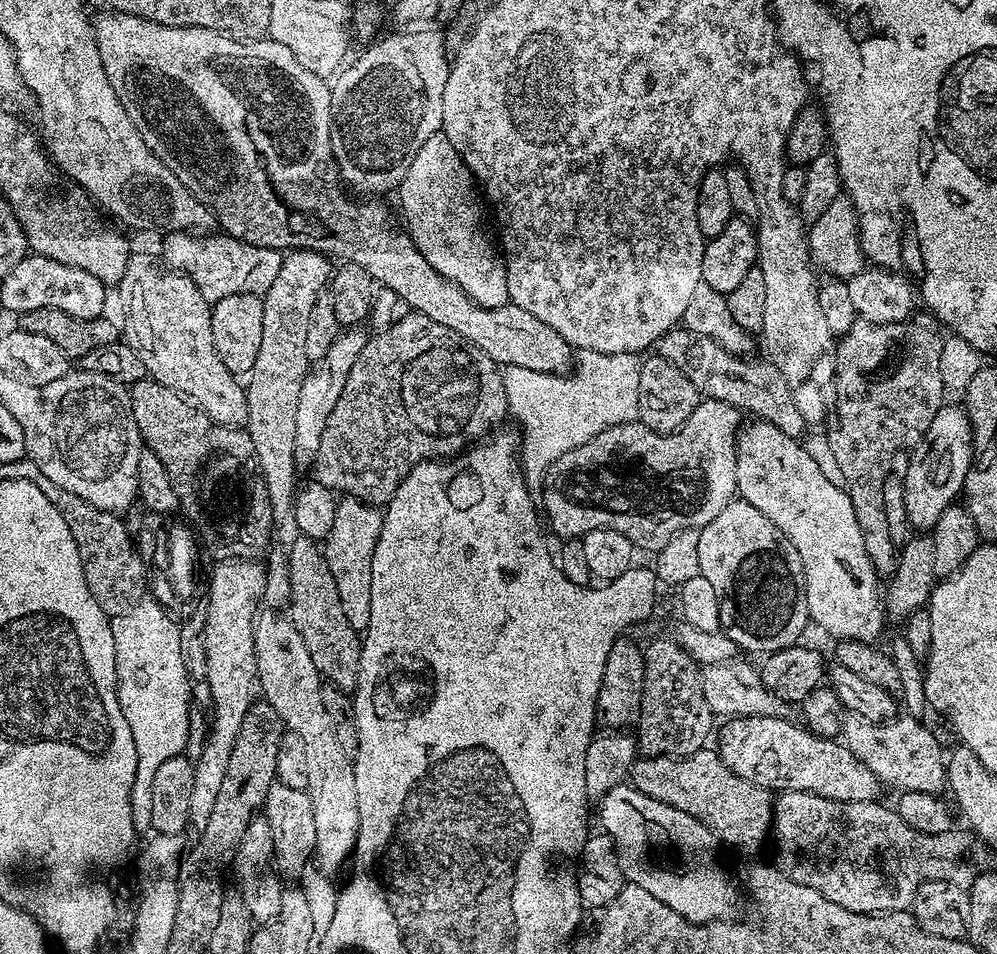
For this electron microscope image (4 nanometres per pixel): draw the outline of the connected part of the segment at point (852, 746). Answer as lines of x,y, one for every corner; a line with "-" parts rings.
900,714
891,720
877,722
865,716
845,715
842,720
842,742
879,777
881,783
890,783
895,790
922,794
945,791
945,749
940,749
935,734
912,716

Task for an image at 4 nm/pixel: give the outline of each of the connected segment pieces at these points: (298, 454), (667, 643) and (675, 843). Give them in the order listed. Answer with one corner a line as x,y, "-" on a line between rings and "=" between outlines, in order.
356,326
341,331
335,342
326,350
324,359
317,370
309,371
302,382
302,394
298,394
298,414
294,417
294,462
297,469
311,469
316,463
316,455
322,438
322,430
326,430
326,422
338,406
338,398
342,398
342,390
346,386
346,378
350,370
354,370
354,362
358,362
358,354
366,346
368,336
360,333
=
674,638
652,640
644,648
644,689
640,722
635,725
634,735
638,748
644,756
689,756
709,743
708,735
712,732
712,720
708,704
702,696
698,665
=
628,782
611,788
598,808
600,824
608,831
607,839
616,849
627,883
642,886
692,923
710,924
727,917
724,915
732,908
730,902
735,900
736,890
716,861
712,833
698,818
642,794

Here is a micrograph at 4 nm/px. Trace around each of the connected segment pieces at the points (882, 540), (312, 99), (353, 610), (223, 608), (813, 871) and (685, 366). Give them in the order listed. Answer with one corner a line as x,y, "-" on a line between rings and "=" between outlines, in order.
924,314
921,320
916,319
898,324
872,324
866,319
857,319
851,330
839,337
835,351
836,429
829,431
827,437
834,458
842,466
845,479
843,489
854,506
854,518
858,518
858,526
864,531
866,554
880,578
891,577
898,563
898,545
890,534
883,497
883,487
886,486
888,476
894,472
892,459
904,447
907,449
913,442
924,437
930,422
934,422
934,414
938,414
938,410
946,404
946,389
942,374
938,371
938,358
942,358
944,345
941,325
928,314
=
107,11
100,12
97,16
94,16
94,35
96,45
100,51
100,57
104,63
104,69
110,78
110,86
114,86
114,94
118,94
126,114
130,114
130,118
136,125
143,126
149,133
151,133
150,131
157,132
162,143
177,144
188,155
184,160
184,164
190,171
201,172
204,176
224,176
224,181
221,182
220,189
216,192
216,197
210,200
210,204
218,217
219,223
220,220
224,223
223,231
227,235
233,236
236,240
245,240
246,243
253,244
259,248
275,248
277,250
312,250
315,248
329,250
328,248
333,248
338,255
344,256
340,258
362,266
372,276
373,280
379,282
383,287
390,288
396,292
399,299
404,304
405,302
410,304
408,306
413,311
421,312
424,316
428,316
439,324
454,330
458,334
462,334
472,344
478,345
481,350
488,352
490,358
496,361
497,364
501,366
514,364
526,366
527,369
538,370
539,372
554,372
557,374
563,373
567,369
564,368
567,364
569,367
574,354
572,345
567,344
557,332
550,330
550,326
546,326
546,322
538,322
538,318
534,318
534,314
530,314
530,310
522,310
522,306
511,302
497,308
484,308
480,304
475,304
459,286
451,284
445,276
438,274
438,270
434,270
434,266
430,266
430,262
426,262
426,258
422,258
422,254
416,248
416,243
413,242
411,236
401,234
400,237
396,237
394,233
388,230
382,209
359,208
351,200
353,197
349,195
341,181
340,169
336,167
336,156
332,152
332,133
334,131
332,114
334,105
332,103
332,90
329,81
325,77
316,76
310,70
306,70
302,66
302,62
298,62
298,58
294,58
294,54
290,54
290,50
286,50
286,46
282,46
282,42
271,38
261,38
251,42
236,40
233,36
228,35
227,32
219,32
209,28
175,28
174,26
166,26
154,20
136,16
133,12
=
345,495
336,505
334,526
328,539
322,544
330,574
334,574
334,586
338,586
342,610
346,613
350,626
354,626
354,630
361,634
370,626
370,578
374,548
378,546
383,525
384,513
379,507
364,504
350,495
=
249,558
246,560
224,560
212,572
212,577
207,577
206,580
206,593
208,592
208,605
204,608
204,635
202,635
202,641
205,646
206,652
206,680
208,682
211,699
210,699
210,727
207,729
207,736
205,738
204,749
200,759
195,761
195,768
193,770
194,782
193,782
193,793
190,796
190,806
188,810
188,821
187,823
191,827
199,830
206,826
206,822
210,819
210,810
214,810
214,802
218,798
218,790
222,790
222,778
226,778
226,766
230,762
230,754
234,750
234,742
238,738
238,734
242,730
242,718
246,718
246,710
254,702
254,696
252,696
252,688
254,692
254,685
257,683
256,678
256,655
254,654
254,630
256,629
256,618
258,615
258,607
256,608
256,603
260,600
260,595
265,595
268,586
268,577
266,575
266,568
262,565
256,564
255,559
=
809,792
779,793
772,810
771,835
774,840
776,836
775,863
794,882
802,882
818,890
818,894
826,894
830,902
838,902
851,912
897,911
901,907
900,892
908,892
925,880
945,880
960,889
969,888
981,865
980,856
976,853
977,841
967,831
922,834
918,830
910,830
898,813
889,805
887,808
880,803
876,800
838,802
=
682,326
665,332
656,343
657,355
670,361
686,375
697,392
709,399
726,401
743,411
754,412
754,416
764,419
782,430
788,437
801,437
808,423
802,418
794,403
792,391
775,361
752,360
730,355
722,346
704,334
694,334

